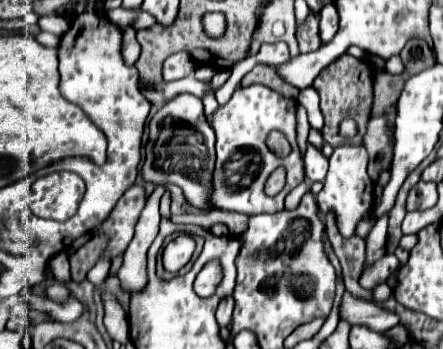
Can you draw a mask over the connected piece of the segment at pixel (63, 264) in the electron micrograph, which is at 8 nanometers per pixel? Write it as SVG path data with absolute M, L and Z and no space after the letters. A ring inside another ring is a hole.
M60 252L60 254L56 254L56 257L53 257L49 262L55 279L64 283L71 281L70 264L66 256L66 252Z

